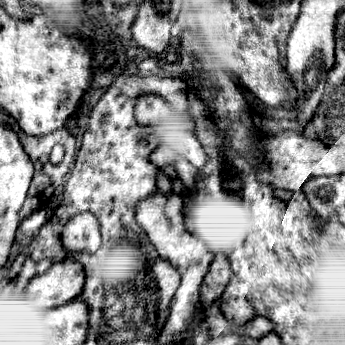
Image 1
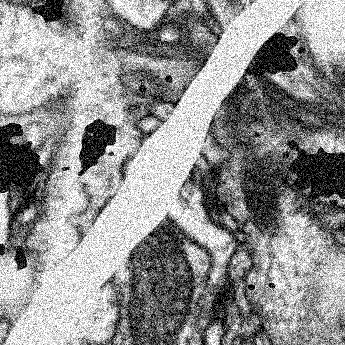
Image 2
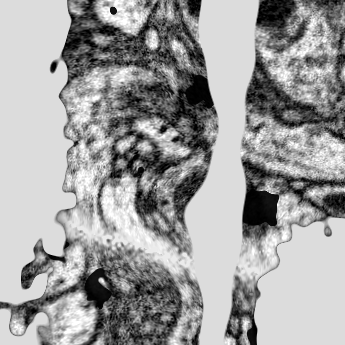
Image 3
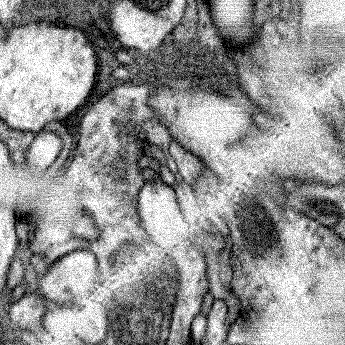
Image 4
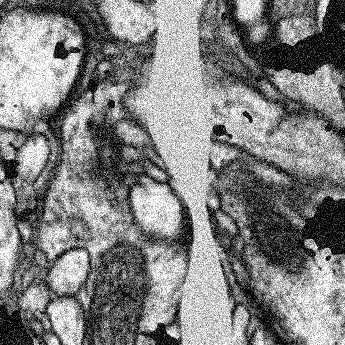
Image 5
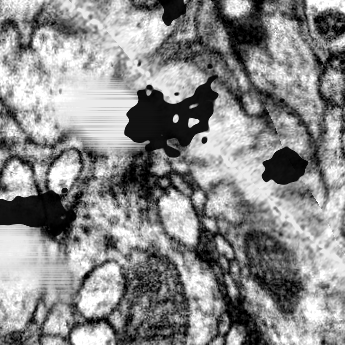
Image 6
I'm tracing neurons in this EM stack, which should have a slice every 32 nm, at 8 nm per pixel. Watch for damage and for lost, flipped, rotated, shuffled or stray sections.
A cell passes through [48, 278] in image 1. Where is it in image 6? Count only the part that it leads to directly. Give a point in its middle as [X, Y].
[101, 293]

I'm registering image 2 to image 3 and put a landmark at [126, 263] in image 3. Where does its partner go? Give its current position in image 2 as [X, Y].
[153, 265]

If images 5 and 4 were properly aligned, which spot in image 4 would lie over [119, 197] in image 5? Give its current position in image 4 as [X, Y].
[131, 190]

